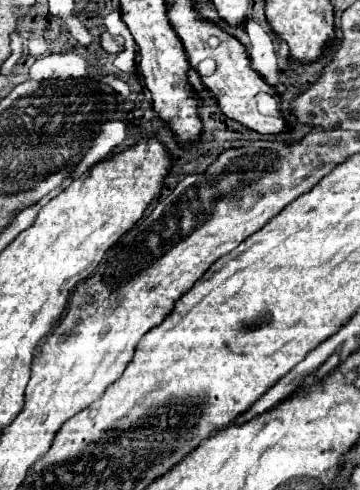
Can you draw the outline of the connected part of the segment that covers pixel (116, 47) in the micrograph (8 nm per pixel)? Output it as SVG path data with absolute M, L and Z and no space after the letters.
M104 32L104 34L100 36L100 44L102 44L102 48L104 48L106 52L118 54L118 52L124 48L124 38L122 38L122 36L112 36L112 34Z

